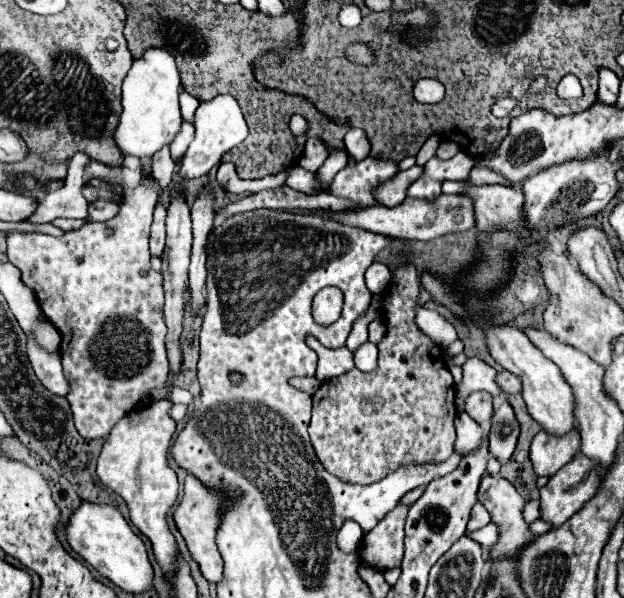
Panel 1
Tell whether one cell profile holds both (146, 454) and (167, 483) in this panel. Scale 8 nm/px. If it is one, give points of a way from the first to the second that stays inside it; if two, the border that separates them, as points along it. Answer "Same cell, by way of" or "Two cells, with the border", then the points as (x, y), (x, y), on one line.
Same cell, by way of (151, 477)

